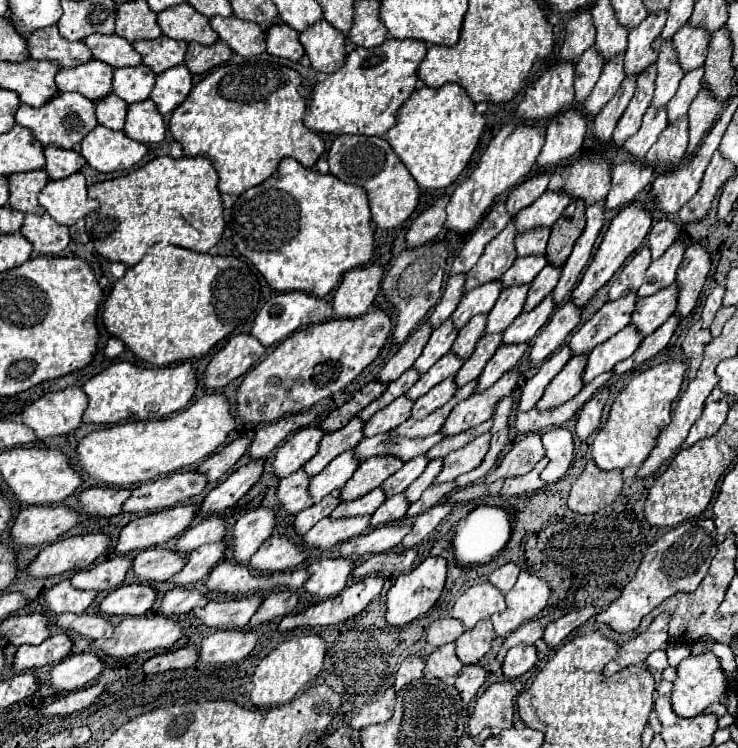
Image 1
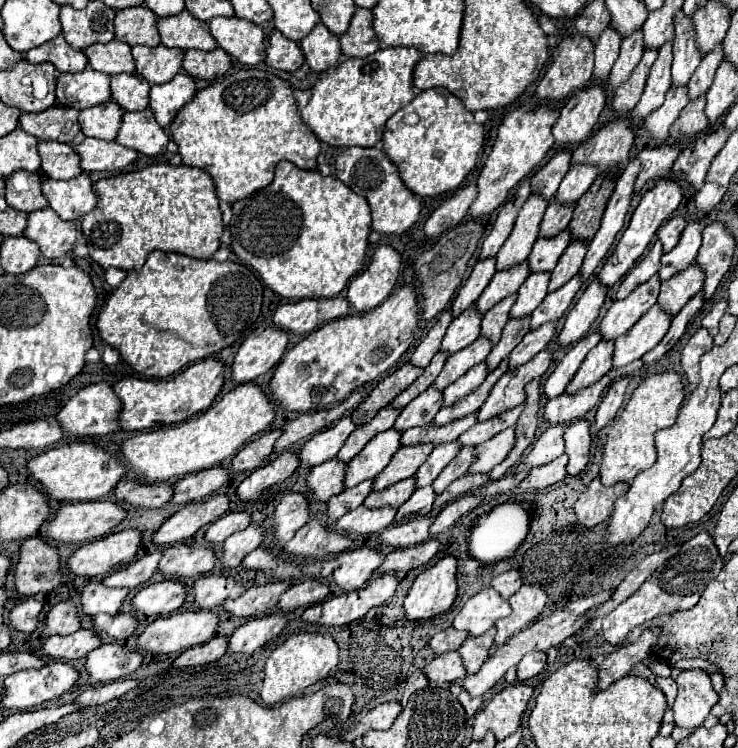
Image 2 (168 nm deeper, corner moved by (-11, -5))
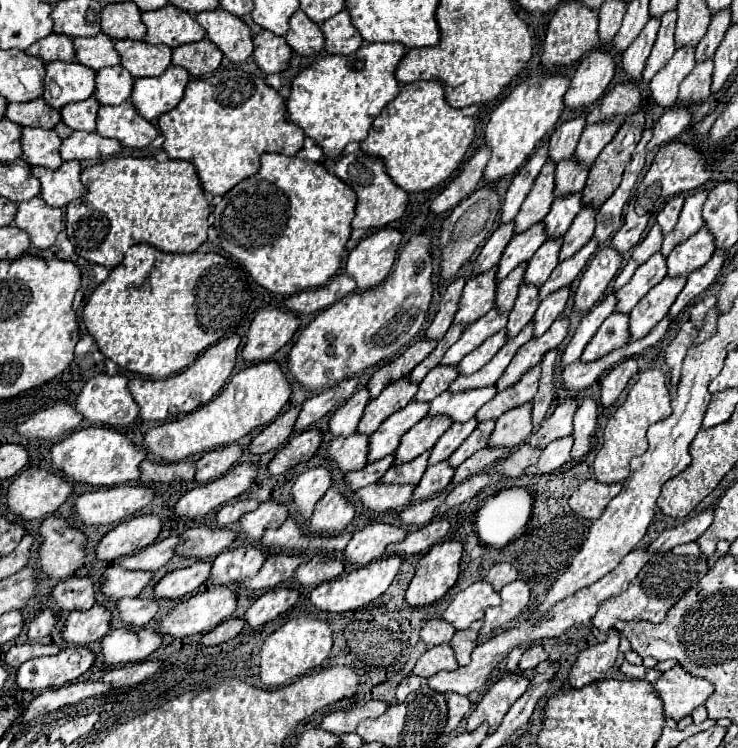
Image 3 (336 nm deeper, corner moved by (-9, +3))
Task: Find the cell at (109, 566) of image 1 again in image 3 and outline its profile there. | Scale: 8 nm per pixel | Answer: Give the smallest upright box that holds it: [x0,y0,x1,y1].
[121,537,179,571]

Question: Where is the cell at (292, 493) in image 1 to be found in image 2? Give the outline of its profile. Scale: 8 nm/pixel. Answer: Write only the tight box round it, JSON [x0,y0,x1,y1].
[307,459,347,501]

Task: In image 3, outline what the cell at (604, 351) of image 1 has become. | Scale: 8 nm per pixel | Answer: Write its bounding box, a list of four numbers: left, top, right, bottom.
[629,277,685,341]

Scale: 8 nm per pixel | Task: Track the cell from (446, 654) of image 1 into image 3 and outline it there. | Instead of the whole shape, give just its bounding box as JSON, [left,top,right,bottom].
[413,645,459,677]

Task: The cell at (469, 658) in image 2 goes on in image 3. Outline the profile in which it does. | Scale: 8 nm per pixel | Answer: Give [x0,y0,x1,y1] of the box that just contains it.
[451,621,483,665]

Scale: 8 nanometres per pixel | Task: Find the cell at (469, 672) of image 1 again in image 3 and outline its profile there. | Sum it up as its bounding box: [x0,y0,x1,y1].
[447,693,471,731]

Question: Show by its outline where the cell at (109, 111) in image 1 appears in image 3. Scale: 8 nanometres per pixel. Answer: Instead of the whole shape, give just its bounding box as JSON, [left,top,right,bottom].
[61,97,101,131]

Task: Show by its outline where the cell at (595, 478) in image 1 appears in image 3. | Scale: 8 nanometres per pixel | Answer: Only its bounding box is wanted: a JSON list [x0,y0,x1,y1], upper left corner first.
[569,479,623,521]

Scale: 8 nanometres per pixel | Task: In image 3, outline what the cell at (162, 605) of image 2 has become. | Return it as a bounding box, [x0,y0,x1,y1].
[153,561,211,599]

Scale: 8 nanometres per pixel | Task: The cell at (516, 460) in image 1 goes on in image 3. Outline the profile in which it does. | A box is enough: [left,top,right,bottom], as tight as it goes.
[529,399,577,449]

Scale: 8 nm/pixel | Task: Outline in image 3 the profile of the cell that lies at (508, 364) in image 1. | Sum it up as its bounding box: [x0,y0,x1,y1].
[533,287,569,339]

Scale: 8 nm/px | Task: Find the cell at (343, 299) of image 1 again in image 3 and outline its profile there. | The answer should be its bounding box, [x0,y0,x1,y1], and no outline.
[345,227,401,291]

